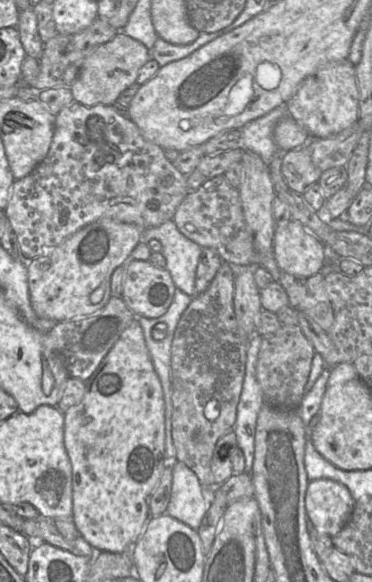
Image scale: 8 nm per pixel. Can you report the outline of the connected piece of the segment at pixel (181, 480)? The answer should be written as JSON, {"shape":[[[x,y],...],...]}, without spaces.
{"shape":[[[176,461],[172,466],[171,496],[165,514],[197,531],[208,506],[196,474]]]}

